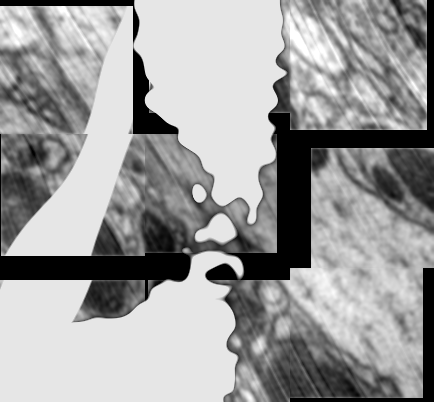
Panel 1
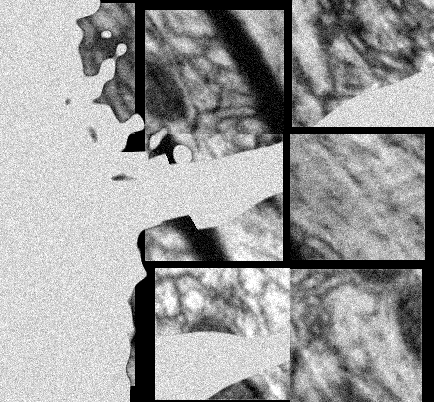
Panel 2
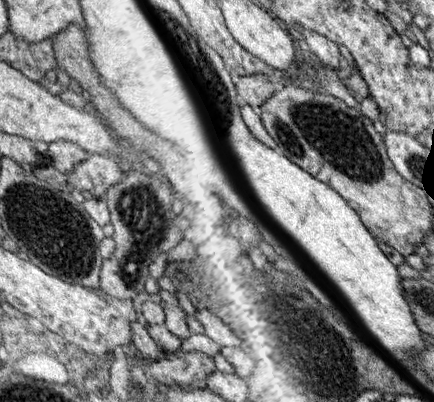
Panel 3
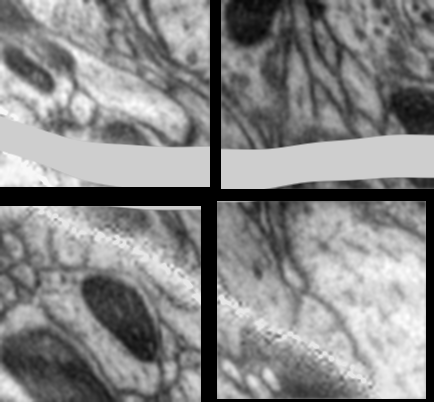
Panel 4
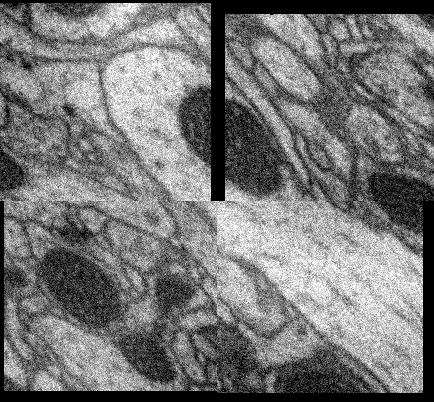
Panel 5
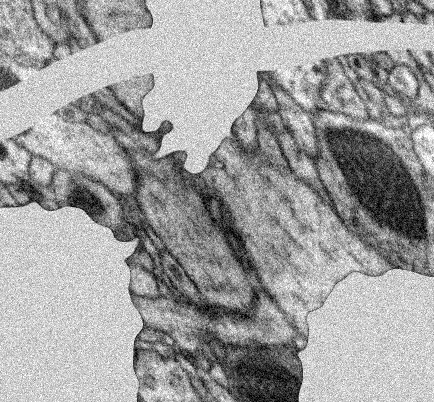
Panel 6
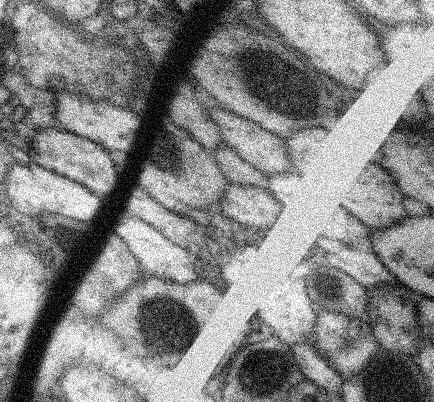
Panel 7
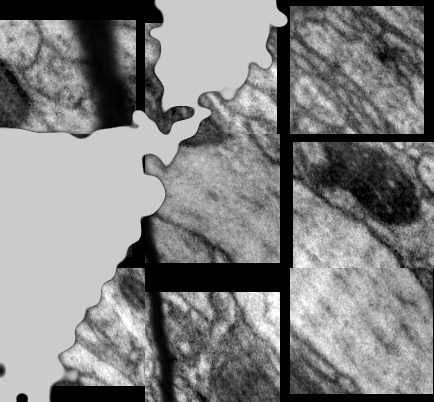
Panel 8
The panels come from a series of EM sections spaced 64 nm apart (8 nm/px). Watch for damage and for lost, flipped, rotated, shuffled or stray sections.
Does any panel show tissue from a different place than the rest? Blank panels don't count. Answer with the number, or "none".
7

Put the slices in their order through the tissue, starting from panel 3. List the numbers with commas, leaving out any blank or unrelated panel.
3, 1, 8, 5, 2, 6, 4

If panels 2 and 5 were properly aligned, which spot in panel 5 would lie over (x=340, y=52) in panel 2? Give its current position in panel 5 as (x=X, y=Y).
(x=364, y=113)

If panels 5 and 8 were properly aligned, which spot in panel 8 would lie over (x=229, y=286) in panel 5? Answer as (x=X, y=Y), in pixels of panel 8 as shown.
(x=184, y=250)

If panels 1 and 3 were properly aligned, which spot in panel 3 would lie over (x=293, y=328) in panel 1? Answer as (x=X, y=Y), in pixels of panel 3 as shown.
(x=286, y=283)

